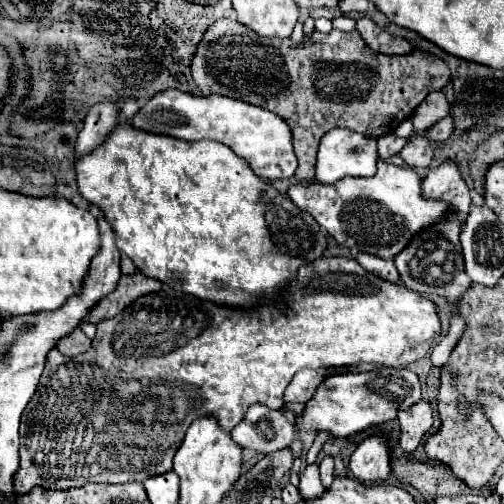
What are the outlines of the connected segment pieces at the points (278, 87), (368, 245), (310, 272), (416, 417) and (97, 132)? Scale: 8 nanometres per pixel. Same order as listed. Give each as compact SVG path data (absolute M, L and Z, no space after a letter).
M218 19L206 29L206 35L202 35L202 43L198 45L190 63L190 71L202 95L216 93L246 101L250 105L266 107L290 125L294 135L294 151L298 157L298 169L294 175L298 181L314 181L318 143L330 129L346 127L376 139L394 133L398 123L408 119L430 91L440 91L450 81L450 69L440 57L420 49L414 49L408 55L374 53L356 29L350 33L340 29L332 29L330 33L314 31L312 35L304 35L300 43L294 43L290 37L260 37L232 19Z
M378 161L378 173L374 177L348 177L336 185L300 183L290 187L288 197L300 209L306 209L340 245L382 259L394 259L418 231L440 223L440 219L446 219L452 211L448 203L422 195L422 177L416 169L396 167L384 161Z
M322 257L316 259L316 263L310 263L306 267L300 267L292 283L286 283L286 287L280 289L282 301L286 305L286 313L282 315L280 309L276 309L276 303L266 303L260 309L232 309L224 307L220 303L200 301L194 295L182 295L180 291L172 291L168 287L138 297L134 303L130 303L120 315L100 321L96 327L96 337L92 341L92 349L78 355L78 357L64 357L58 349L52 349L46 359L46 367L38 385L38 391L34 399L28 403L26 411L22 413L22 425L20 425L20 475L22 475L22 489L30 491L36 485L48 487L48 489L68 489L68 487L80 487L84 483L130 483L130 481L146 481L148 477L156 477L162 473L168 473L172 469L172 459L186 435L186 429L190 423L198 417L216 415L220 427L226 427L226 431L234 429L234 425L246 415L246 409L250 405L266 405L270 409L280 409L284 389L300 369L320 369L320 367L346 367L356 363L382 363L388 367L401 368L404 363L412 363L422 359L432 343L440 337L440 319L436 313L434 303L428 297L422 297L420 293L410 291L406 285L388 283L374 273L368 273L362 269L362 265L356 259L346 257Z
M418 401L414 407L402 409L398 411L398 419L400 419L400 447L404 451L414 451L422 437L428 433L428 429L432 427L432 409L428 401Z
M100 101L94 107L90 107L84 119L84 129L78 135L76 155L86 155L88 151L102 145L106 135L116 127L118 115L120 115L120 105L114 101Z

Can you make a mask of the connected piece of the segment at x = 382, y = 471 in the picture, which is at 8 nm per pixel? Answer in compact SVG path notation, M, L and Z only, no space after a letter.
M378 433L364 439L350 457L350 471L360 481L386 479L390 475L390 447L388 433Z

